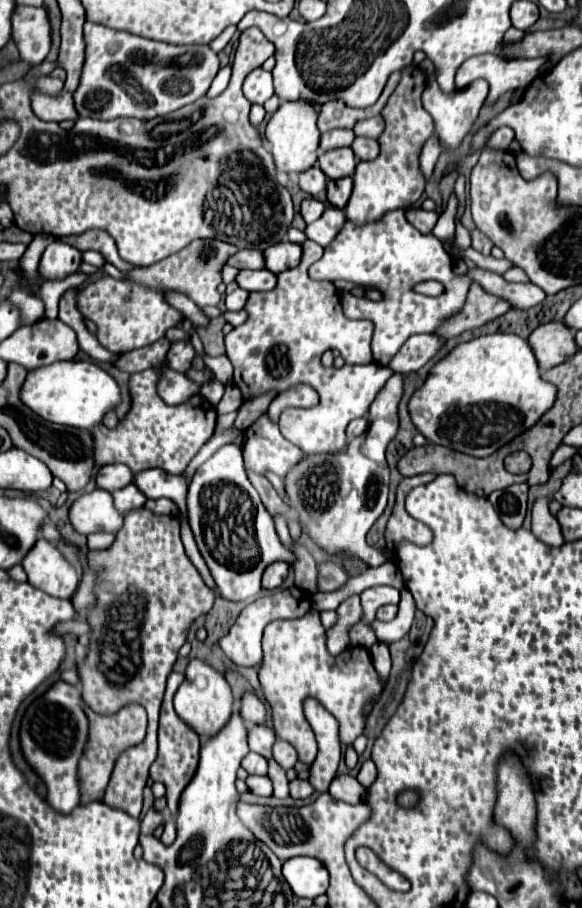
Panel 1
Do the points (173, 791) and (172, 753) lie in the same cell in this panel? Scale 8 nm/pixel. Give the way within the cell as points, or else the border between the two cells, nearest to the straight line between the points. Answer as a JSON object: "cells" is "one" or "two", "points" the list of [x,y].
{"cells":"one","points":[[178,788]]}

